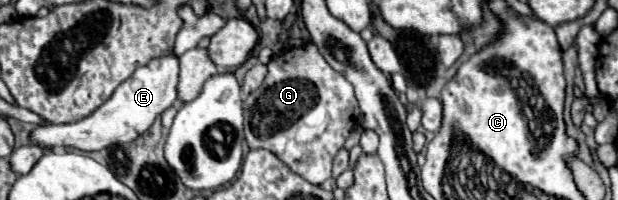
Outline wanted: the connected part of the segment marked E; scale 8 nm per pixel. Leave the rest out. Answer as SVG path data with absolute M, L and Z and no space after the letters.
M173 54L167 58L151 60L147 66L141 66L135 70L135 74L123 82L113 96L99 106L91 116L71 122L71 124L41 124L35 126L29 132L29 144L39 148L77 148L83 152L103 150L109 146L133 142L139 134L149 130L149 126L155 122L157 116L163 114L163 110L177 104L177 74L179 74L179 62Z

